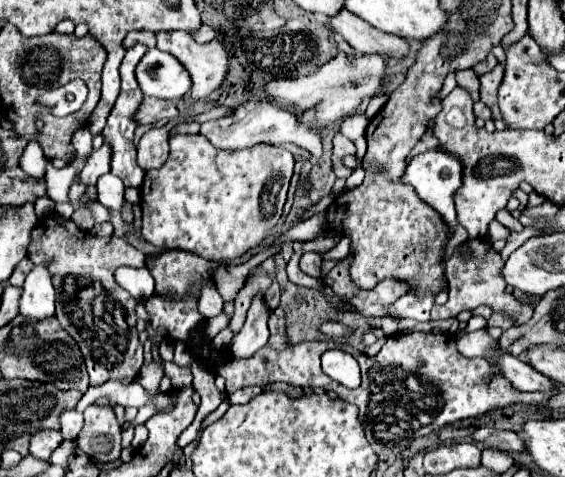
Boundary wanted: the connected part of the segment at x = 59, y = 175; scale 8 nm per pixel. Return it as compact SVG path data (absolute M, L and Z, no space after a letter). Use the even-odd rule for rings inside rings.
M74 158L70 164L66 164L64 168L54 168L50 164L50 170L44 176L46 182L46 196L54 202L66 202L68 200L68 190L70 184L74 180L74 176L82 170L82 166L86 164L84 158Z

